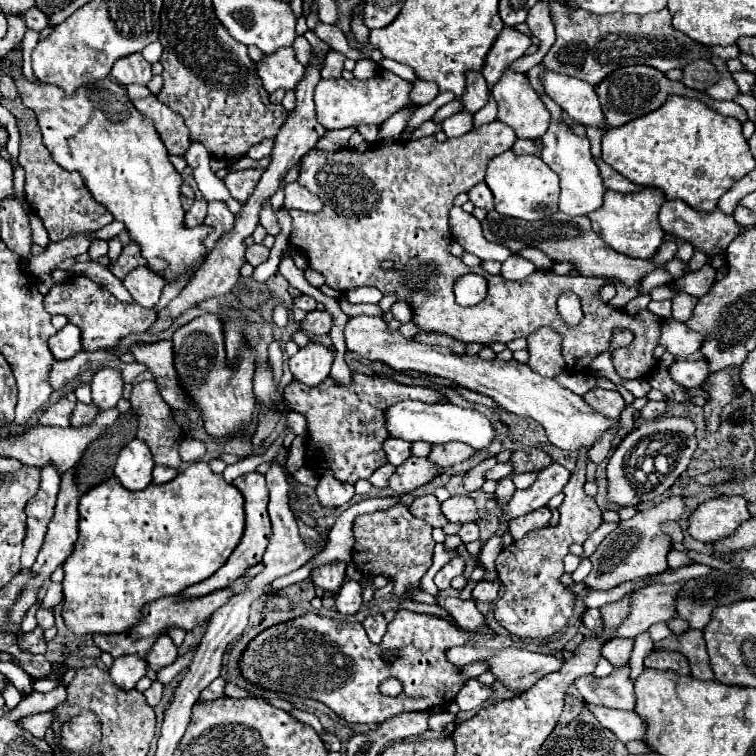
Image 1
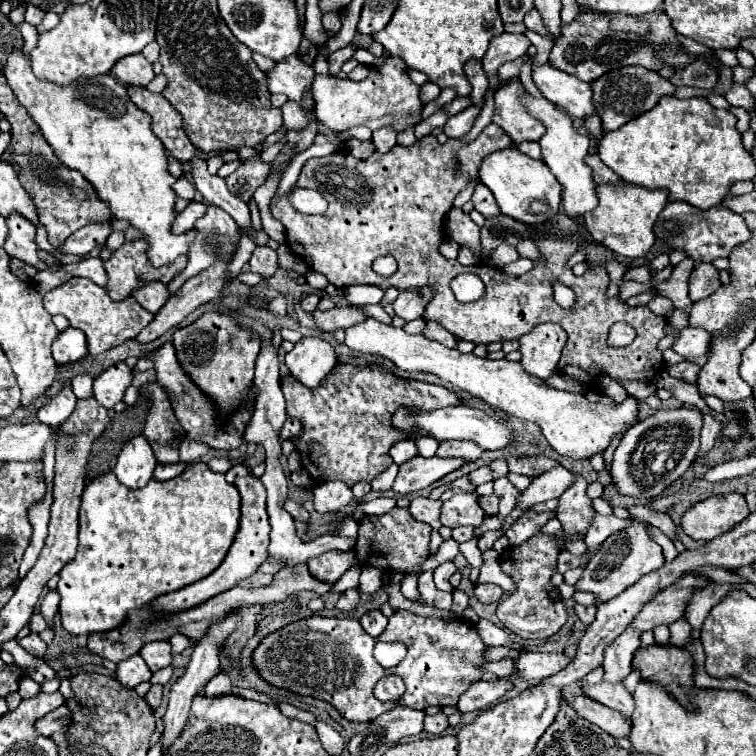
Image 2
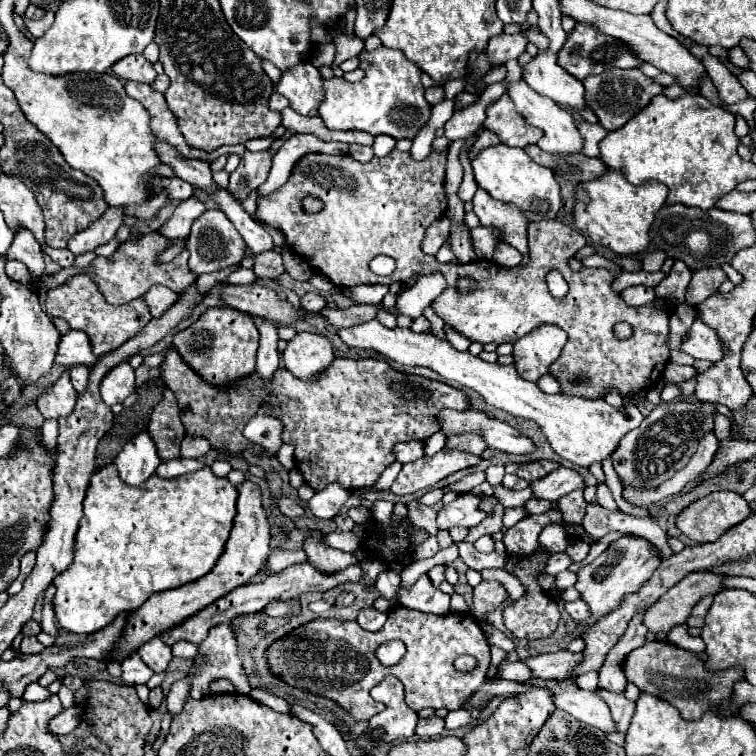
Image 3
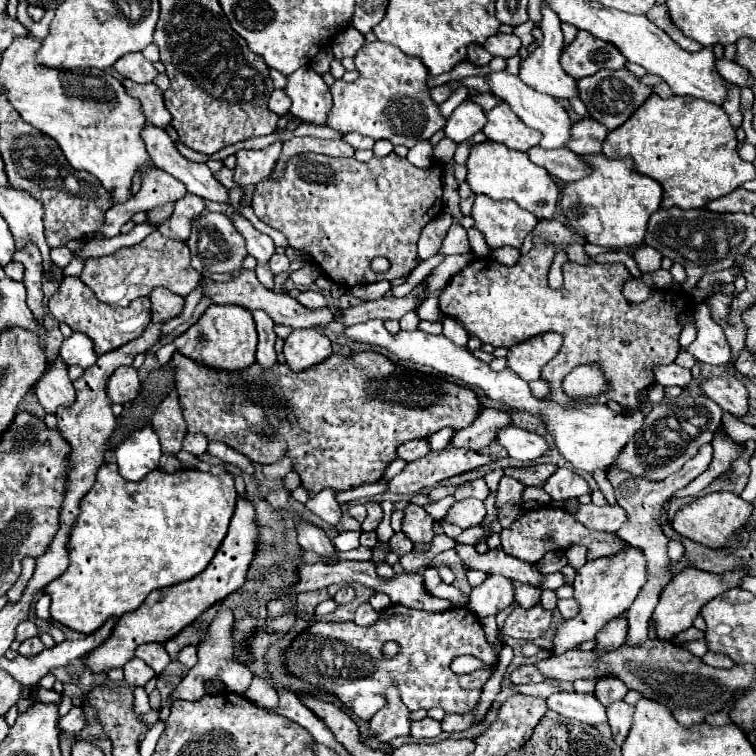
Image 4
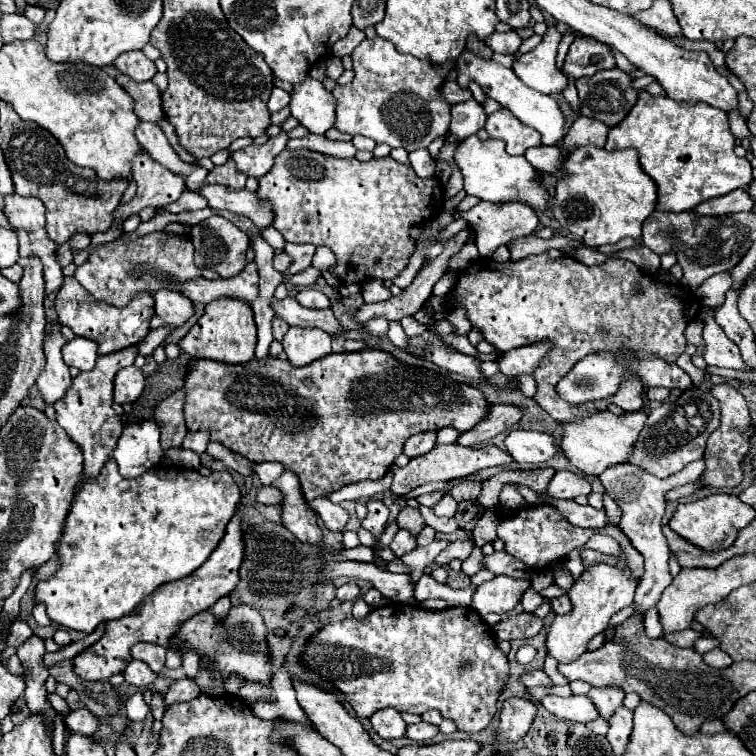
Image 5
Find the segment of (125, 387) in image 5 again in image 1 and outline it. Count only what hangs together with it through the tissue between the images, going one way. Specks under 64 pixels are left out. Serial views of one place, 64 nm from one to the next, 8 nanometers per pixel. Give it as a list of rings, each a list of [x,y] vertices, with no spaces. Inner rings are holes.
[[[102,368],[98,374],[94,374],[90,386],[92,386],[94,404],[100,406],[102,410],[108,410],[114,408],[122,398],[124,380],[118,368]]]

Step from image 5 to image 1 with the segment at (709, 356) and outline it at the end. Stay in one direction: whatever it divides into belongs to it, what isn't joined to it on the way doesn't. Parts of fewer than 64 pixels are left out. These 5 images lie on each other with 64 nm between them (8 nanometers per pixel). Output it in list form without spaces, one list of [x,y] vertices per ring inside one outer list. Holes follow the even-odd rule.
[[[668,318],[662,322],[662,336],[660,344],[666,346],[678,358],[688,358],[702,348],[704,336],[700,332],[692,332],[684,322]]]

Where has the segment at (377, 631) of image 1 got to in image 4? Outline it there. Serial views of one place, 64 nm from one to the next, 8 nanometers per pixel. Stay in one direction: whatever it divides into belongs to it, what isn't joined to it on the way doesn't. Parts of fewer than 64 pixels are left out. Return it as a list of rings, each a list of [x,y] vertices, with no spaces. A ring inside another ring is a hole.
[[[360,604],[360,606],[358,606],[356,618],[354,618],[354,622],[356,622],[358,626],[372,626],[376,620],[378,620],[378,612],[372,610],[370,604]]]

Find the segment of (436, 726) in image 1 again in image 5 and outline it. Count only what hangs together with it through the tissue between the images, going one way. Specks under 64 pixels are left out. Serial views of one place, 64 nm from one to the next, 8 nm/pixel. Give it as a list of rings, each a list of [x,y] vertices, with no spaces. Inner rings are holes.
[[[420,722],[420,724],[410,724],[406,726],[406,738],[412,738],[412,740],[428,740],[432,736],[438,734],[438,728],[432,726],[432,724],[426,724],[426,722]]]

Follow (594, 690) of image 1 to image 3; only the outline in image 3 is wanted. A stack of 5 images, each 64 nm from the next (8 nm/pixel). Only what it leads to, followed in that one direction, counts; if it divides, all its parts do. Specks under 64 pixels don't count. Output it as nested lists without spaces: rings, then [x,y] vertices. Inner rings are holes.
[[[596,690],[596,694],[600,698],[604,698],[604,702],[608,704],[608,708],[612,712],[612,720],[616,724],[616,730],[626,734],[626,730],[630,726],[630,720],[632,720],[632,714],[634,714],[634,702],[626,700],[626,696],[612,696],[612,692]]]

